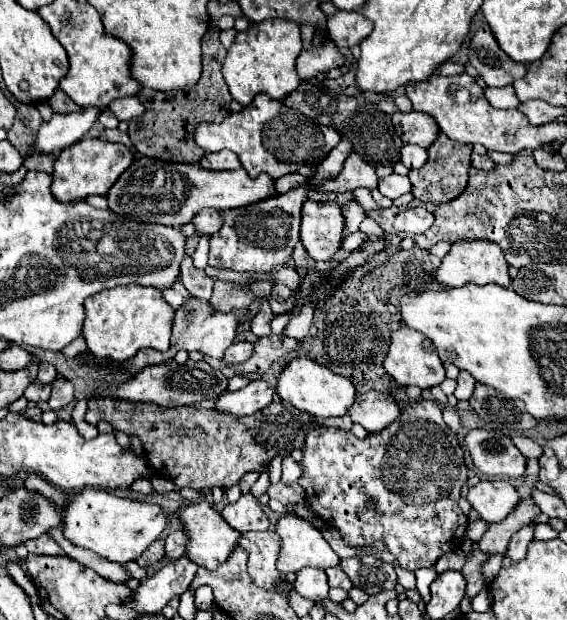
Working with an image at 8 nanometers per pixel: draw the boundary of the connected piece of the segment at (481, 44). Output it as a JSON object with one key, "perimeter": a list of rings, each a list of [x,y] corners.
{"perimeter":[[[481,23],[477,33],[471,37],[467,57],[489,87],[511,85],[527,71],[525,65],[519,65],[517,61],[511,61],[507,55],[501,53],[487,23]]]}

